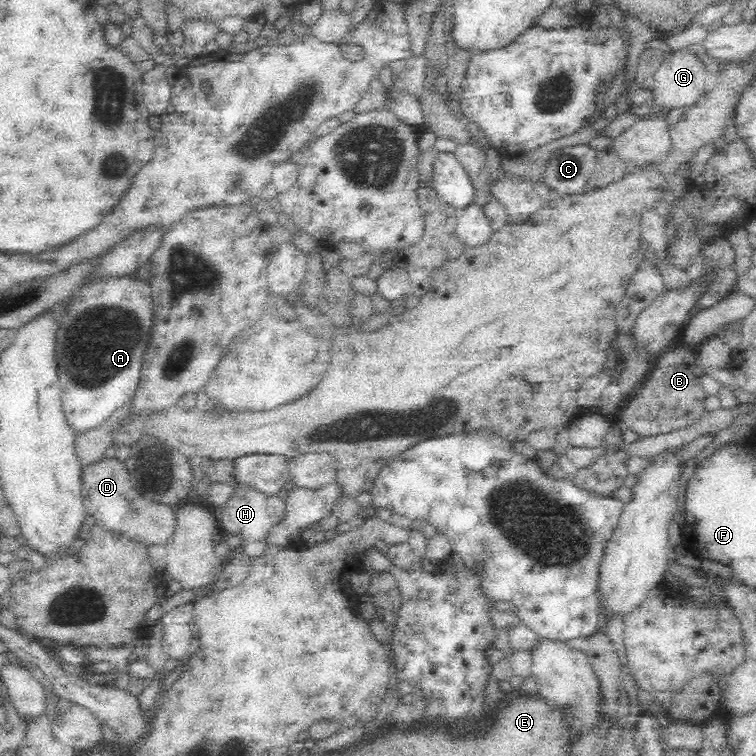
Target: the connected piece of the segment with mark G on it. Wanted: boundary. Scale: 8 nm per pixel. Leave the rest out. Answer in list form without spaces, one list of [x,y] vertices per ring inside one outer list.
[[[672,50],[663,59],[652,77],[657,83],[653,88],[655,108],[687,108],[702,98],[706,88],[706,66],[692,50]]]

